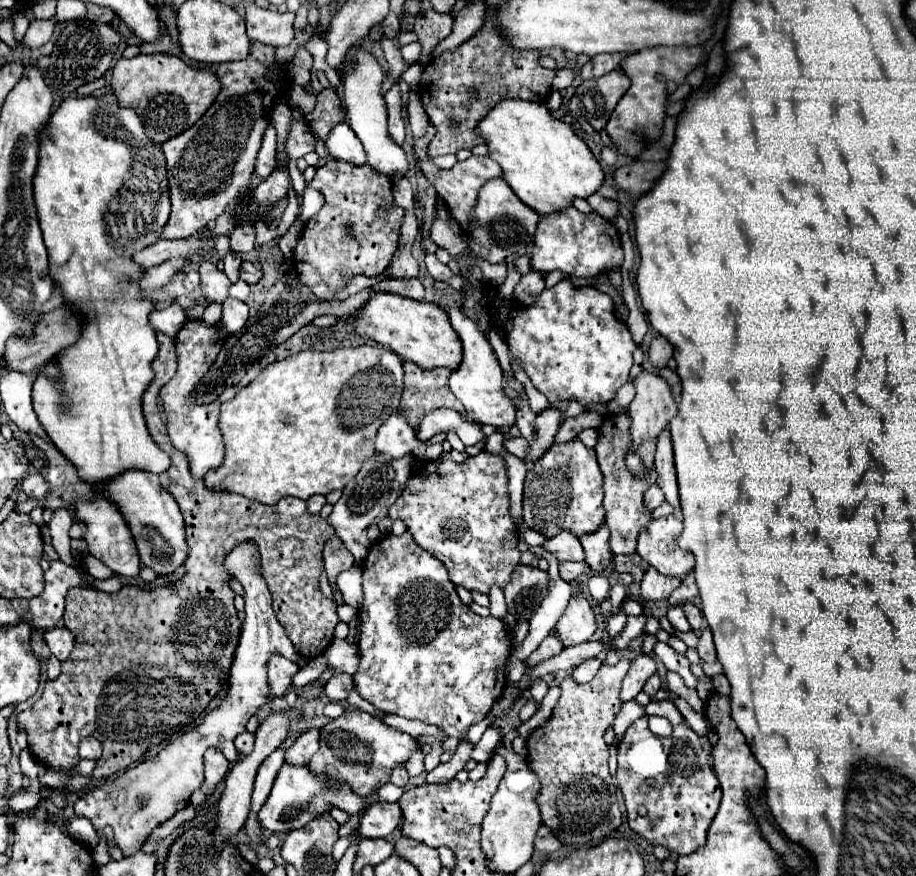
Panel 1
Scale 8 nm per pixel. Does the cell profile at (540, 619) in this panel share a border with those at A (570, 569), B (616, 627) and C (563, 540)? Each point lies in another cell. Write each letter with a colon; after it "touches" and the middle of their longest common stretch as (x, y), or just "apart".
A: touches (560, 576)
B: apart
C: touches (550, 553)

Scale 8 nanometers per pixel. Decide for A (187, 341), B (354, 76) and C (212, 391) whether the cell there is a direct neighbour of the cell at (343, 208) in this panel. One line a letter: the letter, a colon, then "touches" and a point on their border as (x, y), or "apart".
A: apart
B: touches (379, 173)
C: touches (310, 288)

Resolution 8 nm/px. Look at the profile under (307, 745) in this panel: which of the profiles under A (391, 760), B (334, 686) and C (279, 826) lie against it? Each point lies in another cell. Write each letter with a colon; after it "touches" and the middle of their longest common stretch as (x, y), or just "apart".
A: touches (318, 748)
B: apart
C: touches (295, 764)

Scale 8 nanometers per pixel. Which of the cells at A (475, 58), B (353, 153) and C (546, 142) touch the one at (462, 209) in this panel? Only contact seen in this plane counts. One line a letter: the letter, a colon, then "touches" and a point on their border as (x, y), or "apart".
A: touches (432, 138)
B: apart
C: touches (497, 163)

